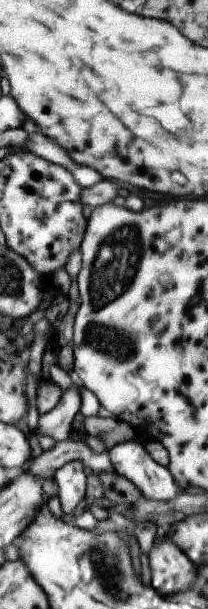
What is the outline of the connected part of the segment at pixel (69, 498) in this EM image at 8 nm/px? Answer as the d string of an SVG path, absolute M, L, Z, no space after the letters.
M71 461L55 470L52 480L58 489L57 500L65 518L73 516L78 503L83 500L86 477L81 462Z

